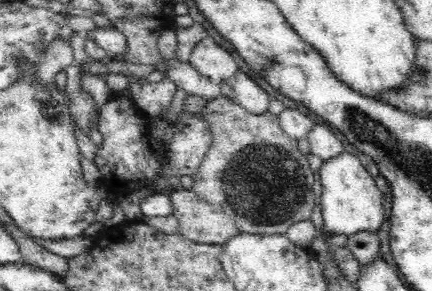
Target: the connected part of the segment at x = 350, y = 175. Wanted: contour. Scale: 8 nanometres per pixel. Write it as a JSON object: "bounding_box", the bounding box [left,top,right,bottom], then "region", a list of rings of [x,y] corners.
{"bounding_box":[317,150,385,238],"region":[[[343,150],[338,157],[322,161],[317,174],[317,185],[323,220],[331,235],[345,234],[349,238],[363,231],[377,234],[381,230],[385,221],[384,198],[358,157]]]}

